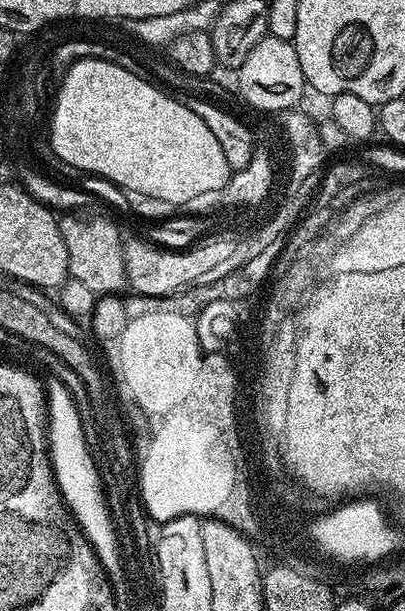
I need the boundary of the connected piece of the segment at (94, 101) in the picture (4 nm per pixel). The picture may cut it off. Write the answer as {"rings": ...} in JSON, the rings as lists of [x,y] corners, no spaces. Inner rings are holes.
{"rings":[[[85,57],[83,60],[78,60],[66,72],[62,73],[61,81],[59,84],[59,91],[54,93],[54,97],[57,100],[57,106],[52,108],[49,112],[49,123],[51,122],[51,148],[55,151],[53,154],[55,160],[64,160],[69,166],[75,166],[80,169],[83,174],[90,174],[95,178],[102,178],[108,181],[120,180],[126,186],[131,188],[144,188],[145,190],[153,190],[154,195],[162,195],[164,198],[186,198],[186,196],[196,196],[198,191],[205,190],[206,187],[216,187],[217,182],[222,182],[224,178],[229,175],[228,166],[223,151],[220,151],[220,143],[217,138],[211,136],[211,131],[203,126],[200,120],[197,120],[192,112],[188,112],[186,103],[179,102],[179,104],[171,104],[171,100],[167,96],[163,96],[163,92],[159,88],[147,88],[147,80],[143,76],[138,76],[137,71],[130,68],[126,68],[121,64],[115,64],[112,60],[99,59],[97,57]]]}

